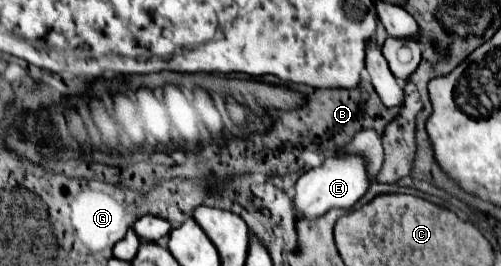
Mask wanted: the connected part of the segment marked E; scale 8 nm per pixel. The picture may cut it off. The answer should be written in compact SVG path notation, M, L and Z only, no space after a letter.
M339 155L339 157L325 159L325 163L321 167L309 169L295 183L295 189L293 189L293 195L291 195L295 217L305 219L305 221L315 221L331 209L351 209L359 201L359 197L367 191L369 183L371 181L367 177L365 163L363 163L361 157Z

